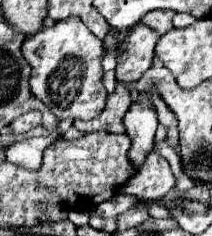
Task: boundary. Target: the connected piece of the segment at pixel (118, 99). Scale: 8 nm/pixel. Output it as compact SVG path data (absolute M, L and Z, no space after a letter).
M117 82L115 92L107 98L107 104L101 112L99 118L83 122L77 120L75 128L83 134L89 132L113 132L113 134L125 134L125 126L123 126L123 116L127 112L127 108L131 108L131 100L129 100L129 88Z

